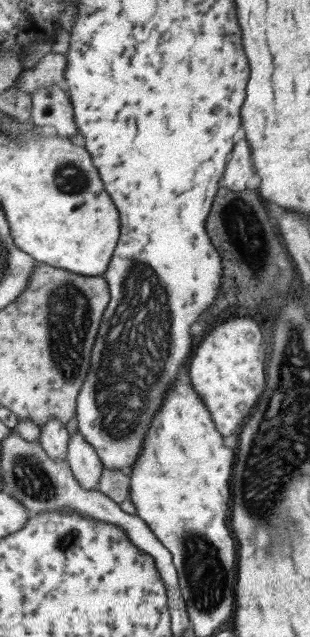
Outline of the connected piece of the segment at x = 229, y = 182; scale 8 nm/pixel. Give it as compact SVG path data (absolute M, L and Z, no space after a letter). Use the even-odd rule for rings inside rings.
M240 139L233 144L227 157L219 185L230 191L241 192L245 190L246 182L255 174L250 149L245 139Z

